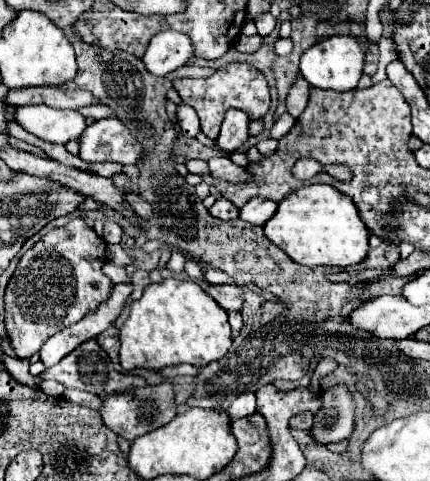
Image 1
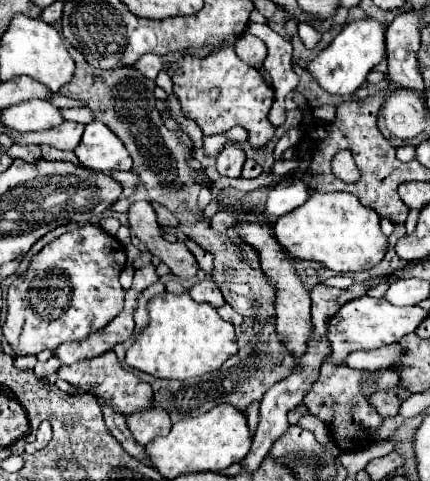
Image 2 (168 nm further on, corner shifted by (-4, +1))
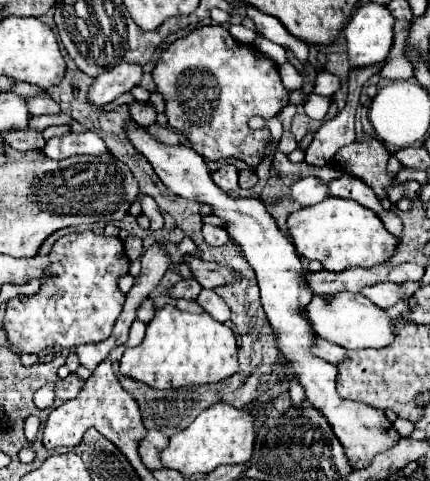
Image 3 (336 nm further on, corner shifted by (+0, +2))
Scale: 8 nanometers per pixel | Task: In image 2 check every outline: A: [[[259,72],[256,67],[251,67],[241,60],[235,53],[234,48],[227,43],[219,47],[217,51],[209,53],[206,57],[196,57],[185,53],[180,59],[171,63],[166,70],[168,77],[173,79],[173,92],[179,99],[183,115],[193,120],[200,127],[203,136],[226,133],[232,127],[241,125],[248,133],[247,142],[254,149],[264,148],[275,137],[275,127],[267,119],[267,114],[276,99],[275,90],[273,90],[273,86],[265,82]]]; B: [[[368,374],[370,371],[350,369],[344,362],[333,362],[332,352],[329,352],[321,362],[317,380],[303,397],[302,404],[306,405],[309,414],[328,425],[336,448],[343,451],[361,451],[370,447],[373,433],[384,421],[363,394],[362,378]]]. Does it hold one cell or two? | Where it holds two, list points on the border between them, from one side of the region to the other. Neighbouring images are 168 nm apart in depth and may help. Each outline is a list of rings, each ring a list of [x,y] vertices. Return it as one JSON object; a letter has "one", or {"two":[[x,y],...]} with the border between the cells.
{"A":"one","B":"one"}

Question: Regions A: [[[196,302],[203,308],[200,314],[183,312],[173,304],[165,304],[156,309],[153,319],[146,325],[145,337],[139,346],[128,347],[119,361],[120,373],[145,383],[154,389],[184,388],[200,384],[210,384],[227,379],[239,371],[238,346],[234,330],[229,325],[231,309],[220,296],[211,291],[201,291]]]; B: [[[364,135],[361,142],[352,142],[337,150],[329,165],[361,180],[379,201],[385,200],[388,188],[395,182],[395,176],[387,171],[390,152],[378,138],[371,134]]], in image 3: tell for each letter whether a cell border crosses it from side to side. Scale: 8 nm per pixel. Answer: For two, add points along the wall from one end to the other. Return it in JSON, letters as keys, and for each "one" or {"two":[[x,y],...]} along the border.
{"A":{"two":[[203,311],[217,321],[228,323]]},"B":"one"}

